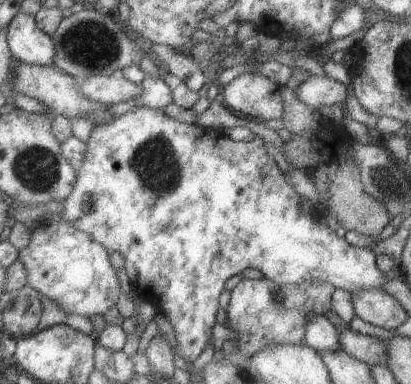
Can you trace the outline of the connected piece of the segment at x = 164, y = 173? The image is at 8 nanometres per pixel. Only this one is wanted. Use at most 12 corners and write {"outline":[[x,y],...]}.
{"outline":[[94,125],[60,221],[123,255],[174,353],[226,279],[384,291],[260,138]]}

